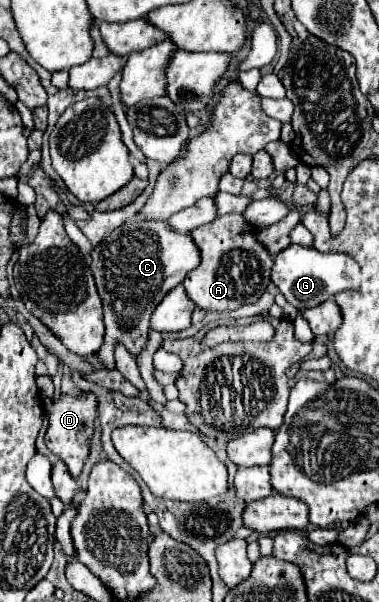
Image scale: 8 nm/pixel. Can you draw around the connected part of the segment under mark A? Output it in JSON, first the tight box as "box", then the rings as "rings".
{"box":[182,215,274,311],"rings":[[[220,215],[212,223],[194,229],[192,239],[200,247],[202,263],[186,275],[182,285],[198,309],[230,311],[258,301],[270,285],[274,257],[270,257],[268,249],[256,241],[254,227],[244,219],[244,215]]]}

